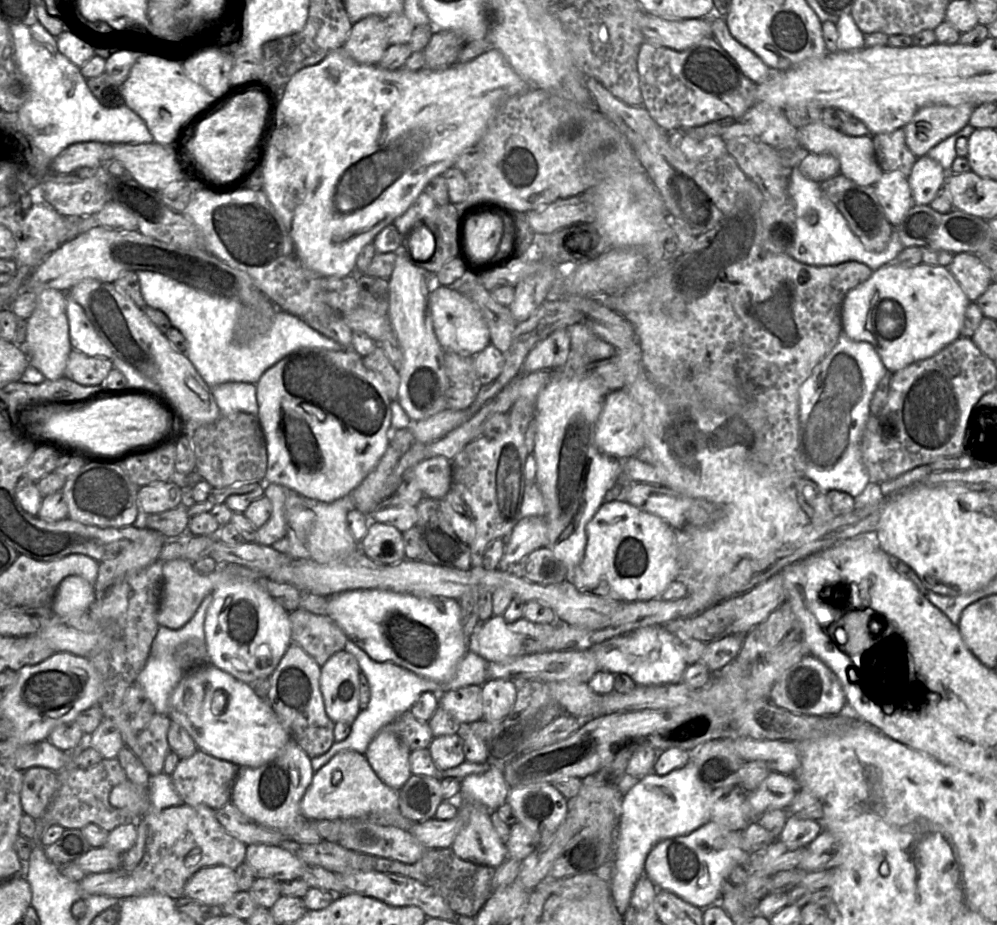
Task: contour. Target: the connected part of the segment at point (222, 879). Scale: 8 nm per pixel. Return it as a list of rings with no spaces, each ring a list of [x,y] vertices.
[[[216,865],[192,875],[185,884],[184,896],[204,905],[222,907],[238,891],[235,870]]]

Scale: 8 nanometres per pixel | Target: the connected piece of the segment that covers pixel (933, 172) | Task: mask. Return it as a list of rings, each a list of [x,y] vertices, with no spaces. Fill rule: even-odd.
[[[929,156],[919,157],[908,180],[915,205],[930,205],[945,184],[948,171]]]

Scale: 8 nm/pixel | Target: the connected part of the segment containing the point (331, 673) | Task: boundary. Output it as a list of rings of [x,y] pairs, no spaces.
[[[346,650],[335,653],[321,666],[320,691],[334,723],[352,724],[359,714],[360,673],[357,659]]]

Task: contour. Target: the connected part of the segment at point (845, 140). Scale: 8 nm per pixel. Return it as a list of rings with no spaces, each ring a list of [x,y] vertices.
[[[820,121],[799,128],[798,142],[800,146],[813,154],[835,156],[840,162],[841,173],[860,185],[875,185],[884,173],[878,163],[874,139],[871,135],[850,136]]]

